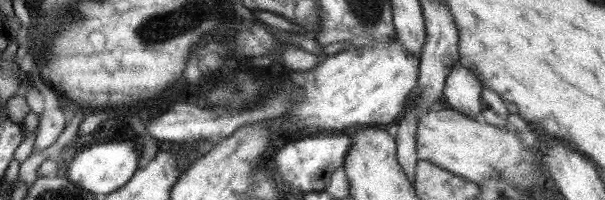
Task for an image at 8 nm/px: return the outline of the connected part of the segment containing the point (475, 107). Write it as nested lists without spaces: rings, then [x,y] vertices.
[[[458,63],[447,76],[442,97],[447,105],[471,119],[481,119],[482,84],[475,73],[462,63]]]

